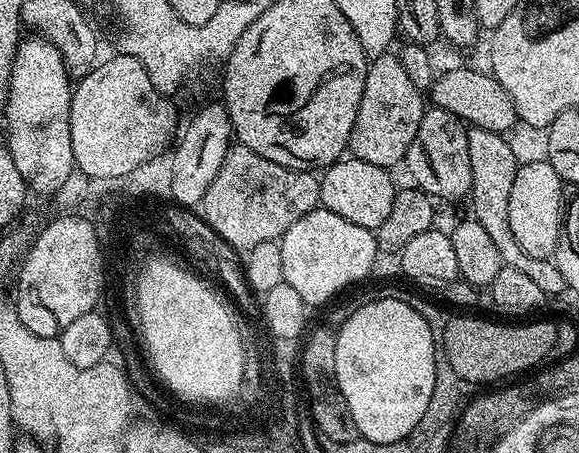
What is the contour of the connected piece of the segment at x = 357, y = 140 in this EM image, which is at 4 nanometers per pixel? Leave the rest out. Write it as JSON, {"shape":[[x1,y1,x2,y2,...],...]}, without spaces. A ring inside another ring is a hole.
{"shape":[[396,51,372,57,363,86,363,98,359,102,359,114,355,114,355,126,349,139,348,151,352,159,371,162,371,166,396,169,396,164,404,161,407,150,411,150,415,134,419,134,419,122,423,122,426,107,426,97,411,82]]}

